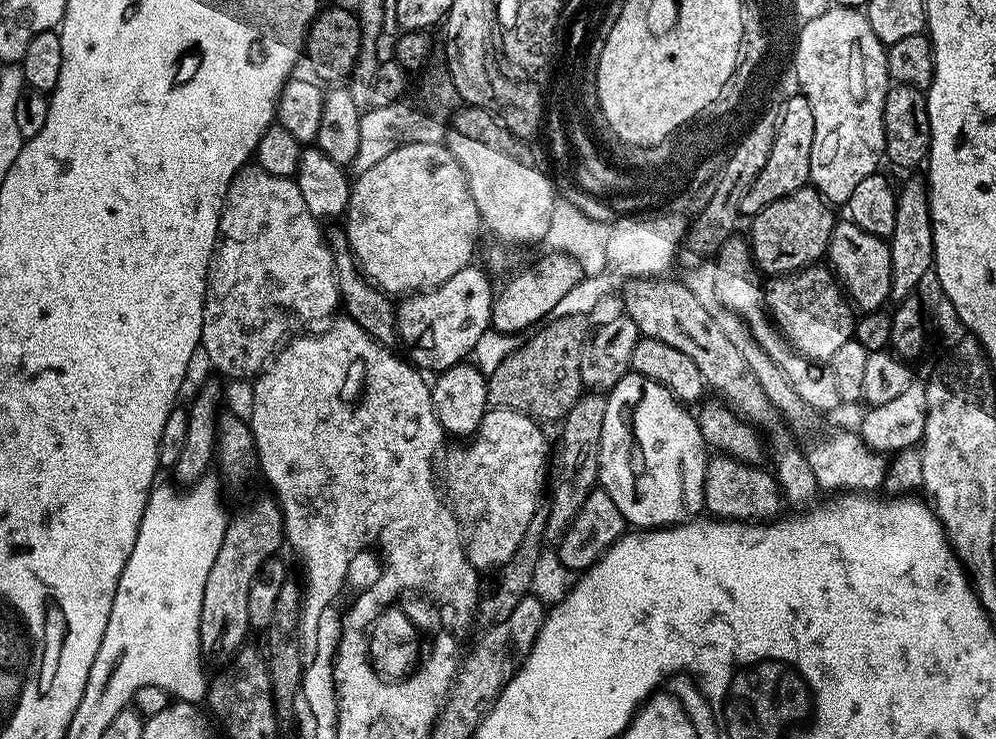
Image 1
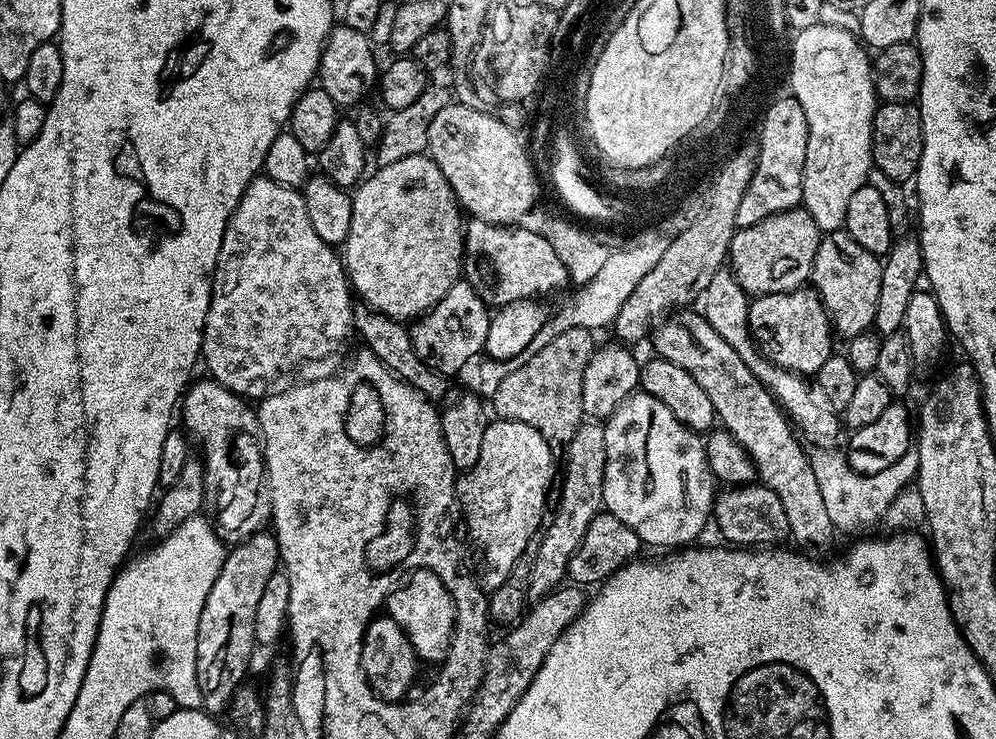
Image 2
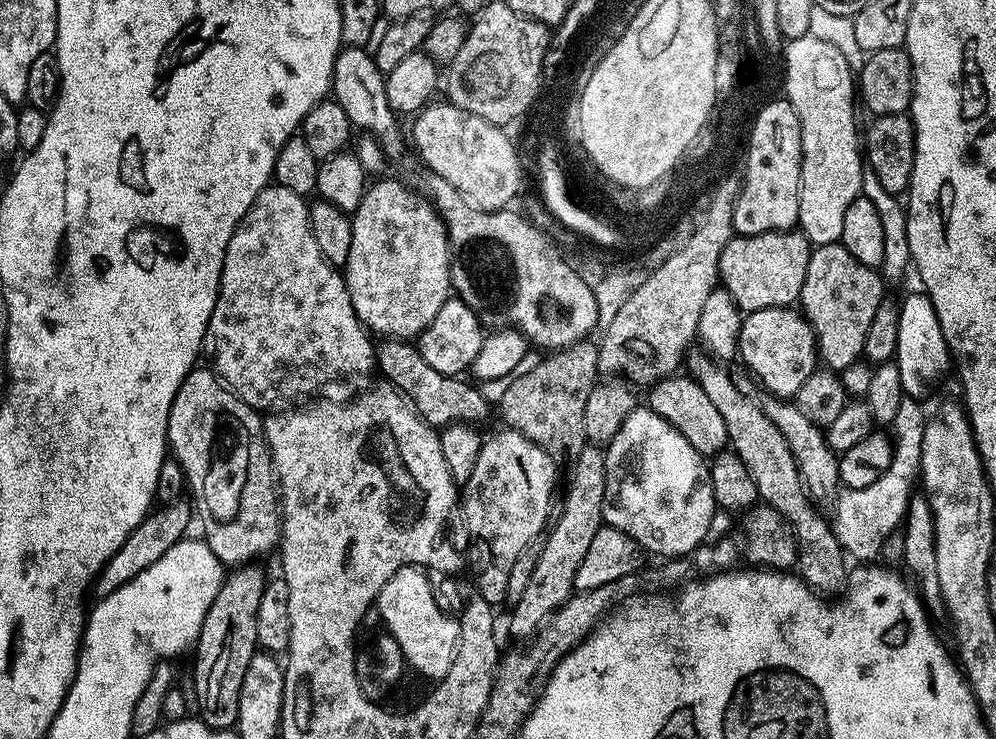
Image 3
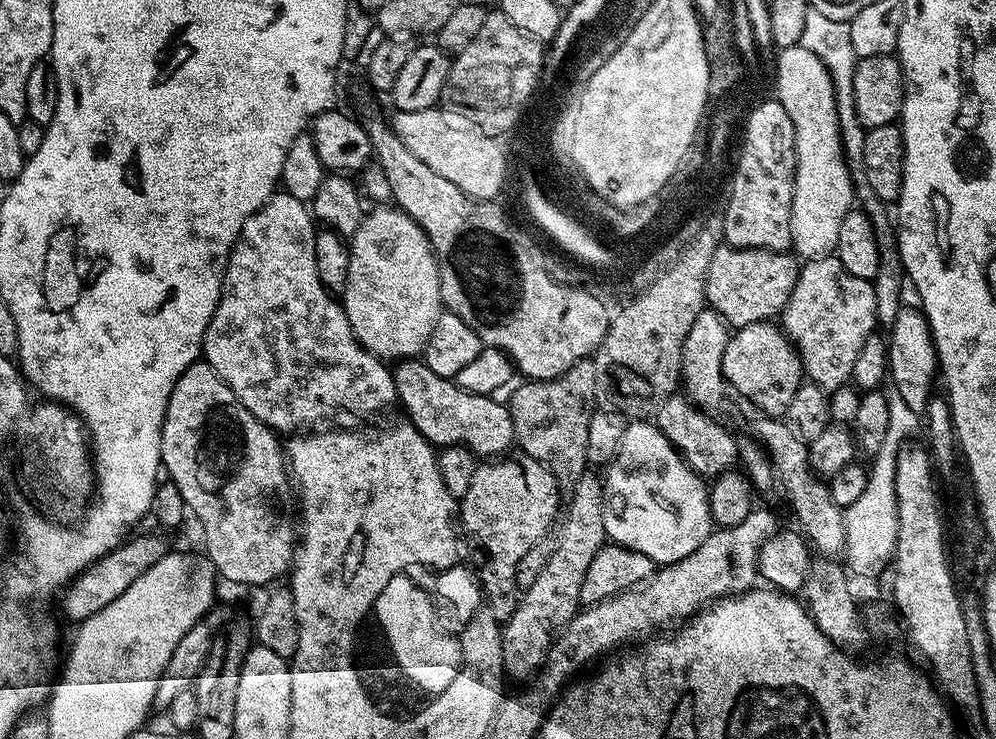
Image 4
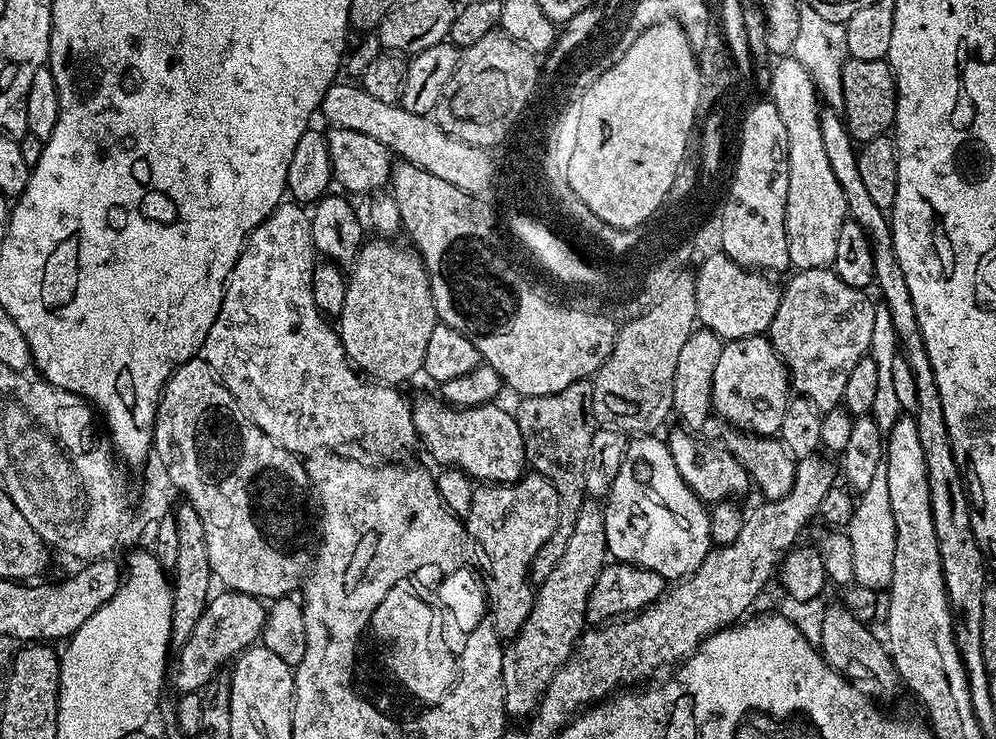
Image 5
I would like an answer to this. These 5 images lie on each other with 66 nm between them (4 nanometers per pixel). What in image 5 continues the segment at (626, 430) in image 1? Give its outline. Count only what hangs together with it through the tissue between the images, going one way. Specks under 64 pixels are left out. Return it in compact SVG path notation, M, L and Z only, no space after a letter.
M649 434L627 441L621 469L610 485L606 503L603 505L606 542L609 557L613 561L636 564L639 568L654 570L654 574L662 574L665 581L679 582L691 576L694 570L698 570L698 566L714 547L708 521L709 509L678 474L678 466L674 466L674 458L670 458L667 443L663 439L656 439L660 438Z

